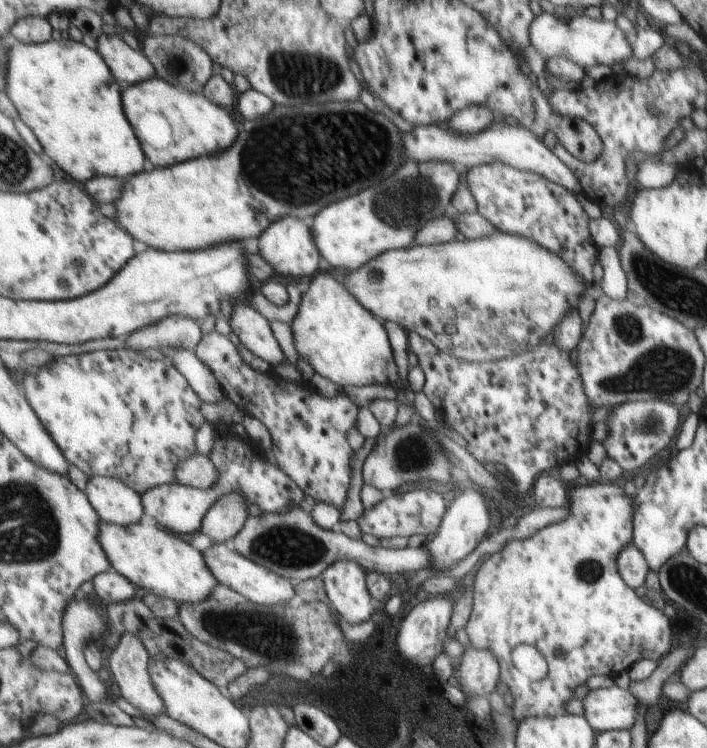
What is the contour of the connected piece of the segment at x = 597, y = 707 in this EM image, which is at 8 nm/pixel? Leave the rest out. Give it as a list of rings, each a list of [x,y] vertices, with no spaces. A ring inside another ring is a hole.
[[[617,685],[611,688],[599,688],[590,690],[589,693],[581,700],[583,704],[583,717],[592,726],[593,732],[603,732],[610,730],[625,730],[631,727],[631,724],[635,722],[637,700],[629,692],[629,689],[617,687]]]

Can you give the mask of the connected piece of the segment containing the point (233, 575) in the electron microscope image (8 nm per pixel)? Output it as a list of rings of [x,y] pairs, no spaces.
[[[209,544],[200,553],[205,558],[205,564],[209,566],[209,572],[213,572],[213,576],[219,580],[219,584],[232,588],[233,592],[240,593],[250,601],[253,600],[253,604],[273,606],[278,602],[285,602],[295,595],[288,578],[283,578],[256,562],[247,560],[244,556],[237,554],[235,550],[229,550],[224,544]]]

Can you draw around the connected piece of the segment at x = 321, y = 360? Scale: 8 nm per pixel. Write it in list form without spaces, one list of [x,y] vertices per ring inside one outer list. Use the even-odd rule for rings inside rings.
[[[321,269],[301,294],[297,313],[290,325],[295,348],[317,376],[337,387],[368,384],[397,384],[396,362],[383,326],[341,282],[336,273]]]

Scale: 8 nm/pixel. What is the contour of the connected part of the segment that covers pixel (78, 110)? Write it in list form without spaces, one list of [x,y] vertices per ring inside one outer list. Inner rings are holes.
[[[69,38],[33,44],[18,43],[9,49],[8,83],[5,90],[14,103],[23,122],[33,130],[44,152],[79,184],[96,177],[127,179],[129,175],[141,172],[143,154],[139,150],[133,132],[123,120],[119,102],[119,82],[113,80],[113,72],[105,58],[96,49],[83,42]]]

